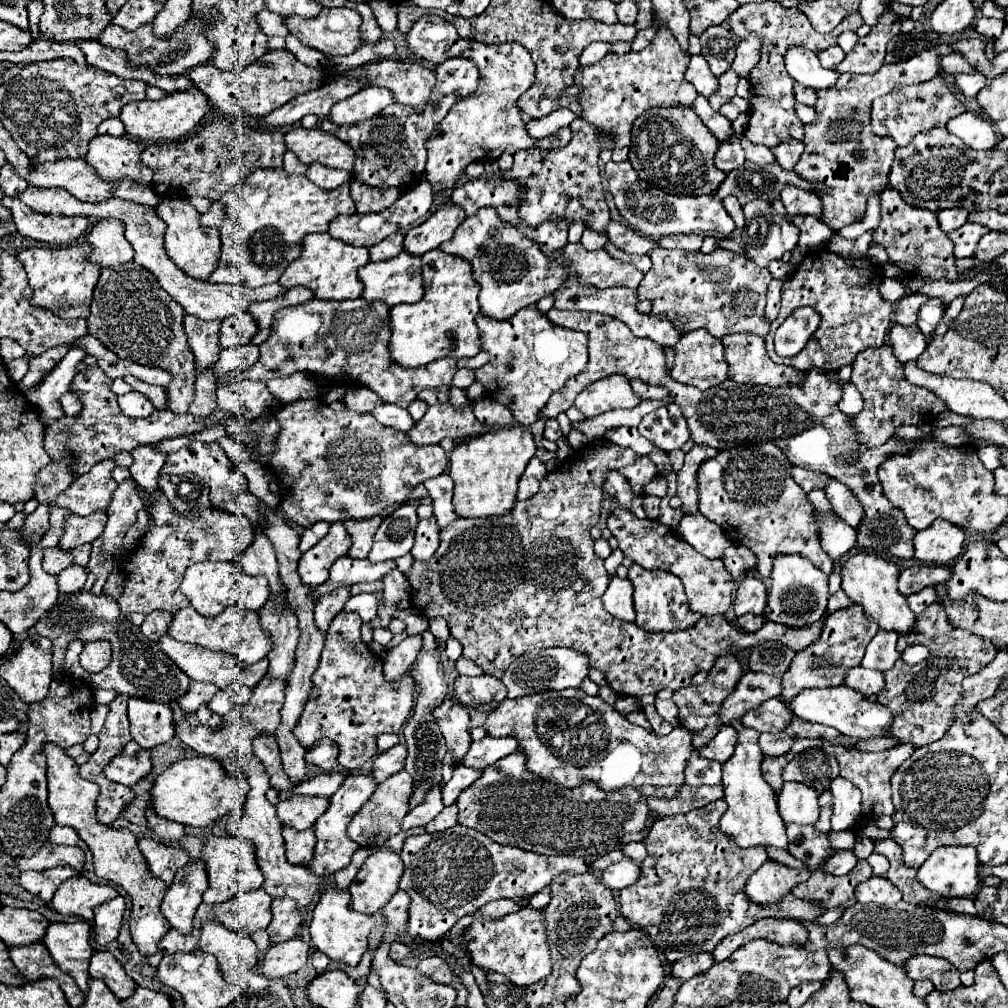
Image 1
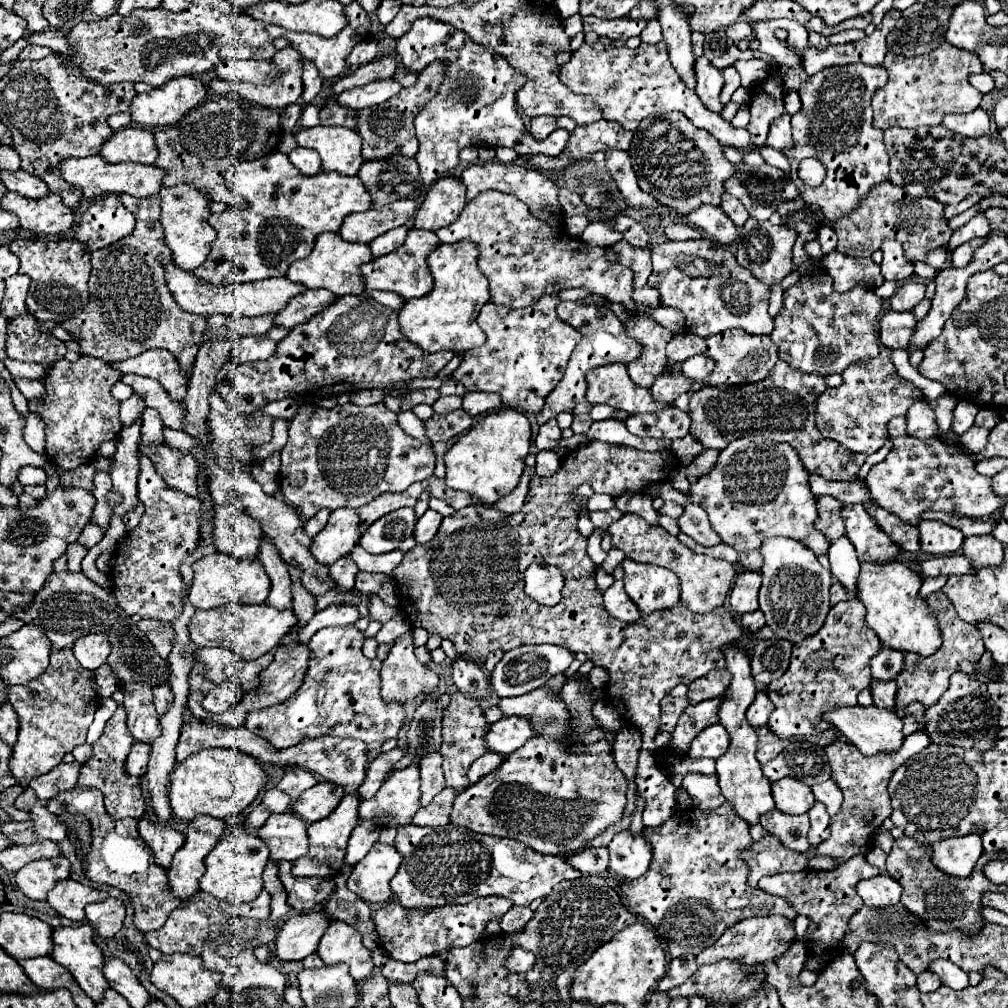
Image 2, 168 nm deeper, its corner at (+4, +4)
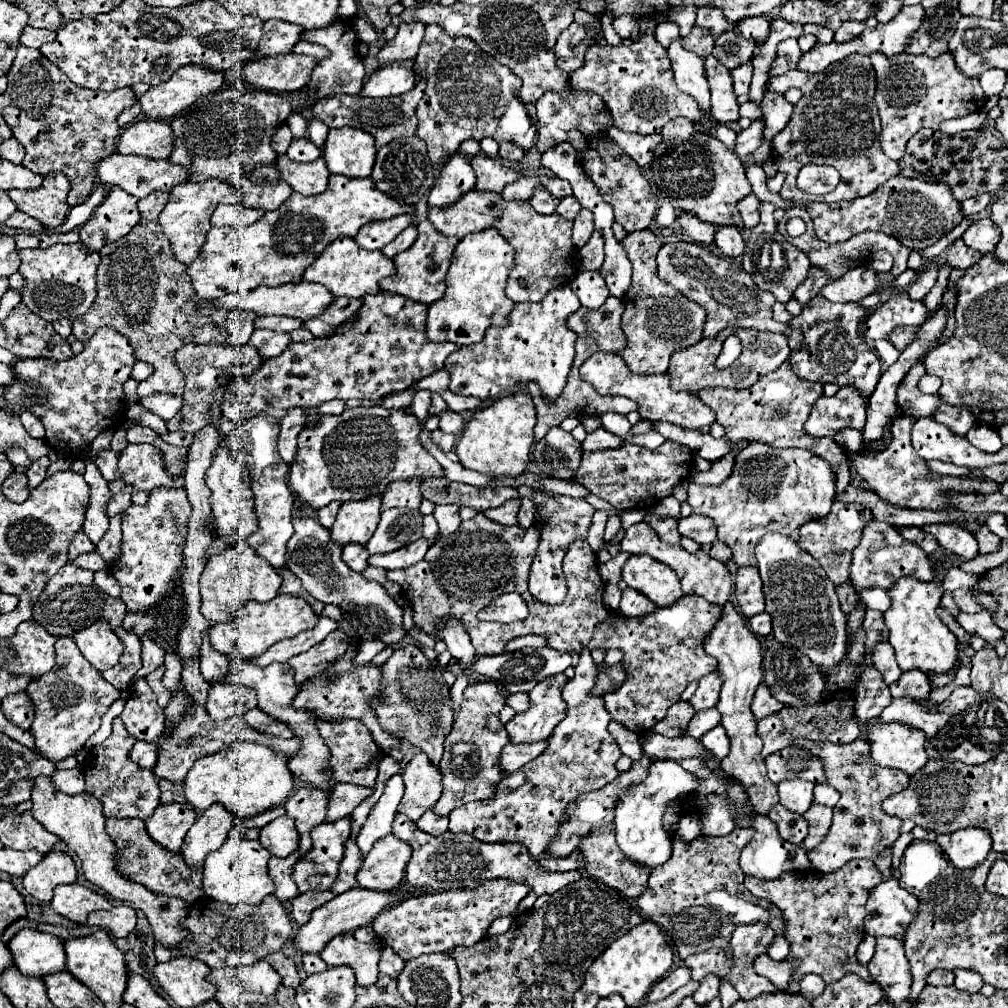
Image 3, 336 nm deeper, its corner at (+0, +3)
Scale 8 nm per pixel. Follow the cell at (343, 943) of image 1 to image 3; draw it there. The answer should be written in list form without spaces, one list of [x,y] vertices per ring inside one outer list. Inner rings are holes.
[[[338,934],[324,946],[320,956],[330,966],[350,966],[360,986],[370,986],[378,980],[380,946],[376,942],[362,944],[352,934]]]

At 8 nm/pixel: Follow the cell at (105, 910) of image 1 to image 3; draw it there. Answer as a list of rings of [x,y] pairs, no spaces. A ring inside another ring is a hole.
[[[114,906],[110,910],[96,910],[88,914],[88,926],[98,926],[108,930],[116,938],[124,938],[136,926],[136,912],[130,906]]]

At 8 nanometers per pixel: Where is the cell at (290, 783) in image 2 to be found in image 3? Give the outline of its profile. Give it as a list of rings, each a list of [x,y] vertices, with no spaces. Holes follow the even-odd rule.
[[[304,786],[296,790],[286,802],[286,814],[296,820],[296,828],[300,832],[300,850],[308,852],[310,844],[310,830],[324,822],[324,806],[328,804],[328,790],[320,790],[314,786]]]

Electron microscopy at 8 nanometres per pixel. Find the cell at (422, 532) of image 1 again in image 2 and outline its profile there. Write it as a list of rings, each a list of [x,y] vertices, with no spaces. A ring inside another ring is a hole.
[[[428,509],[416,523],[416,529],[414,529],[414,537],[418,543],[428,543],[432,541],[432,537],[436,535],[438,527],[442,523],[442,515],[438,511],[432,511]]]

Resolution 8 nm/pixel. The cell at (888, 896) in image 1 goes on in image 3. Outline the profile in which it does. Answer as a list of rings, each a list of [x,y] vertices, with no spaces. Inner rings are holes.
[[[890,878],[870,890],[866,902],[864,930],[870,936],[904,934],[906,926],[916,916],[918,900],[908,890],[900,888],[896,878]]]

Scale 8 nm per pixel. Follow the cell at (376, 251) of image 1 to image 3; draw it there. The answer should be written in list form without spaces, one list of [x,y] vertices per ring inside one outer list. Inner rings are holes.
[[[410,224],[410,226],[408,226],[406,230],[402,230],[390,244],[386,244],[386,246],[382,248],[382,254],[388,256],[388,258],[394,258],[396,254],[408,250],[408,248],[414,244],[416,236],[418,236],[418,234],[416,234],[416,226]]]

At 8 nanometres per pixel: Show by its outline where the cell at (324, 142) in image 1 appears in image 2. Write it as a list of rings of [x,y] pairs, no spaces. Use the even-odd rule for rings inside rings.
[[[310,127],[296,135],[300,147],[318,151],[324,171],[358,175],[362,165],[362,139],[348,127]]]

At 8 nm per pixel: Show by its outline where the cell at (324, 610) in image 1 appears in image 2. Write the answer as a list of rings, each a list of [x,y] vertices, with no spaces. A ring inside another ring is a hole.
[[[348,555],[340,557],[330,567],[330,577],[334,579],[338,591],[350,591],[354,587],[356,573],[358,573],[358,567],[356,567],[356,563],[352,563],[352,559],[348,559]]]

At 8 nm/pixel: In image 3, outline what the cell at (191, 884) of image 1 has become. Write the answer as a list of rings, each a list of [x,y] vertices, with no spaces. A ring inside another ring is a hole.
[[[212,804],[204,814],[198,816],[198,820],[192,824],[192,828],[184,838],[182,844],[184,862],[190,868],[198,870],[206,854],[220,848],[232,828],[234,828],[234,816],[228,814],[226,808],[220,808],[220,804]]]

